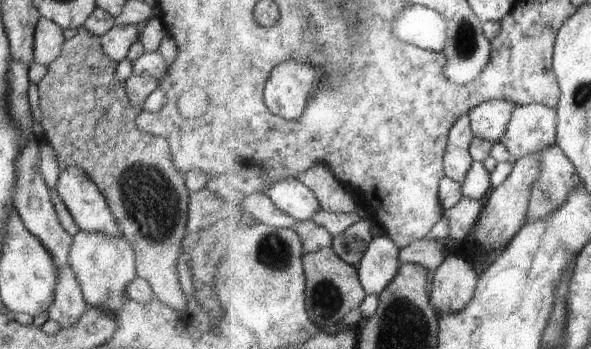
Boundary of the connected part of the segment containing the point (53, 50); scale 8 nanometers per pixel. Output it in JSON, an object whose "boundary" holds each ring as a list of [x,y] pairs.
{"boundary":[[[39,18],[32,36],[32,56],[35,63],[48,66],[60,56],[62,44],[66,41],[62,31],[52,20]]]}

